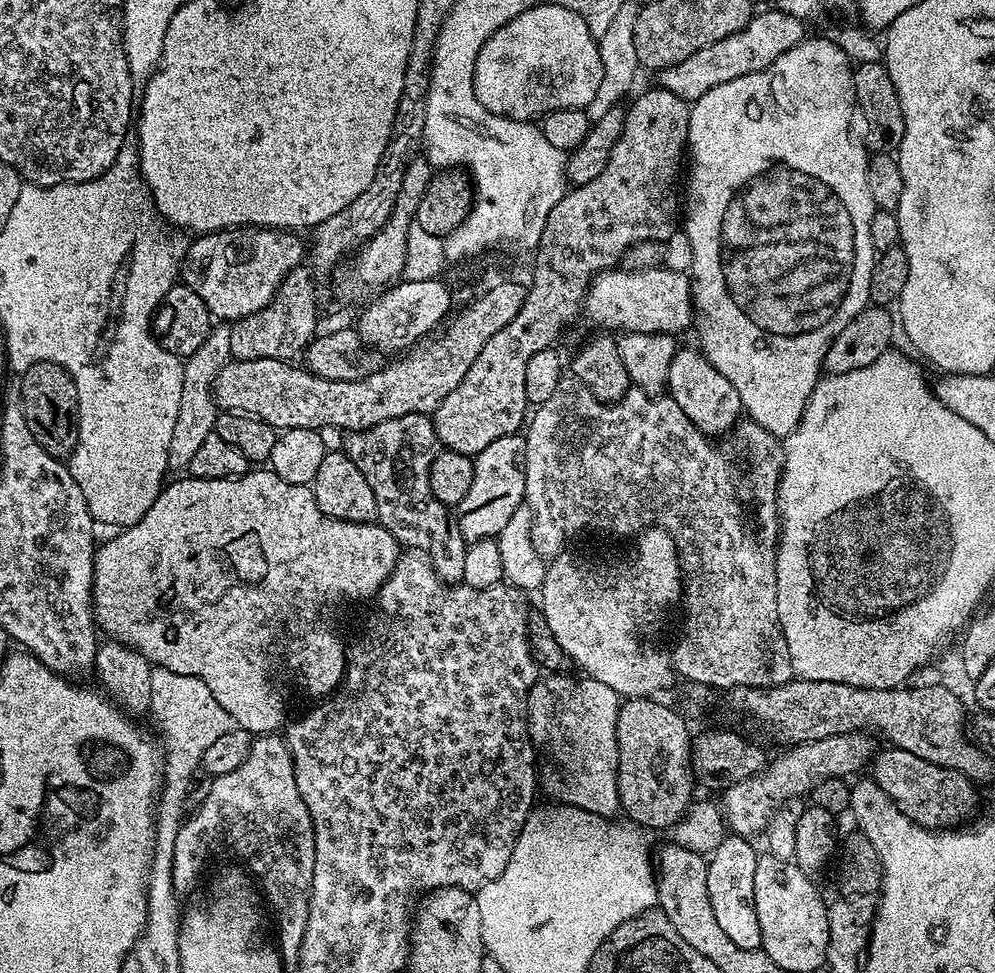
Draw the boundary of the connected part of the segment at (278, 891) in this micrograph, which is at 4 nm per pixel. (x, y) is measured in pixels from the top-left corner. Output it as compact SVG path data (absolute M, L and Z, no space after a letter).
M257 735L245 761L236 770L215 777L205 800L182 822L174 842L172 867L172 881L180 894L188 891L197 882L204 868L206 870L209 867L212 852L208 852L208 848L212 848L212 844L208 844L208 840L200 836L200 828L208 828L208 840L226 840L231 848L236 848L236 852L244 856L244 860L248 860L248 864L252 864L252 868L256 868L258 875L264 879L264 904L276 919L276 932L280 935L279 951L285 957L295 957L299 953L300 943L304 941L308 921L308 894L312 890L314 878L316 843L310 810L306 810L306 802L302 802L302 794L296 785L292 755L279 735Z

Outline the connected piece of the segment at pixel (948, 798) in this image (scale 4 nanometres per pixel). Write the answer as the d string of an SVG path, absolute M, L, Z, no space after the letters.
M887 747L872 762L872 779L883 790L904 816L916 824L935 829L947 824L948 819L964 811L974 798L973 781L954 771L942 768L928 759L901 748Z

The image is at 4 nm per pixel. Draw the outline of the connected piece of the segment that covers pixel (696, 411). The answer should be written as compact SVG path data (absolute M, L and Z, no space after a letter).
M681 347L673 353L672 360L668 364L667 395L678 404L682 414L686 414L686 418L690 418L690 422L694 422L694 426L701 432L727 433L741 419L740 399L720 369L708 361L703 351L693 348Z

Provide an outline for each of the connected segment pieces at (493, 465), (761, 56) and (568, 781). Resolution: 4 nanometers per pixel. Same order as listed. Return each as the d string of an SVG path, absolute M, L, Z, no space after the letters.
M513 434L490 442L490 446L486 446L486 450L482 450L473 459L473 482L470 483L470 490L466 491L466 496L462 498L458 505L458 511L460 511L458 532L459 535L461 532L465 536L466 541L473 542L496 538L503 527L506 526L506 522L510 521L510 516L514 513L514 510L518 510L520 505L525 503L526 474L524 473L524 463L527 457L528 450L525 437L520 434Z
M783 10L757 11L742 30L738 30L710 46L702 46L702 50L690 54L690 58L686 58L682 62L659 69L659 87L666 91L672 91L687 102L697 100L702 94L706 94L706 90L714 90L714 86L718 86L722 82L730 82L742 74L757 72L770 66L786 50L790 50L805 39L804 26L806 24L803 19L791 16Z
M548 674L537 680L528 695L528 734L532 737L533 745L541 753L548 755L552 769L543 773L542 788L549 792L553 801L562 804L573 804L586 811L597 812L605 815L607 808L620 808L620 795L616 771L618 770L618 742L616 741L616 723L622 697L610 690L602 682L591 678L575 680L568 674Z

